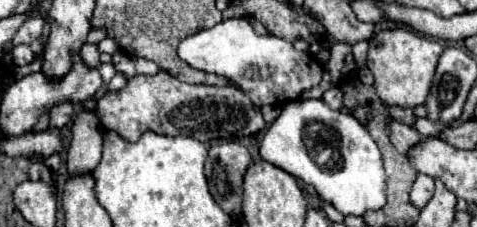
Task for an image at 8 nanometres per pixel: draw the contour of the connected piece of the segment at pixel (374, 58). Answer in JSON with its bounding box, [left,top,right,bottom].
[367,29,443,107]

